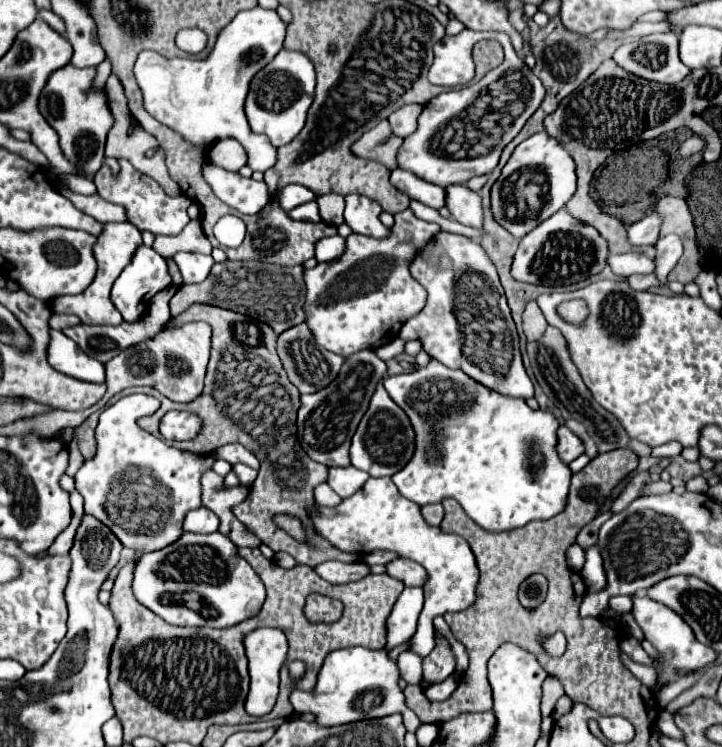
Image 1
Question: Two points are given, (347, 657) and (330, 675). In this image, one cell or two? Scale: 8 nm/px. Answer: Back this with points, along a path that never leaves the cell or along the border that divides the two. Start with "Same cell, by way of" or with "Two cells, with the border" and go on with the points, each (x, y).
Same cell, by way of (339, 669)

